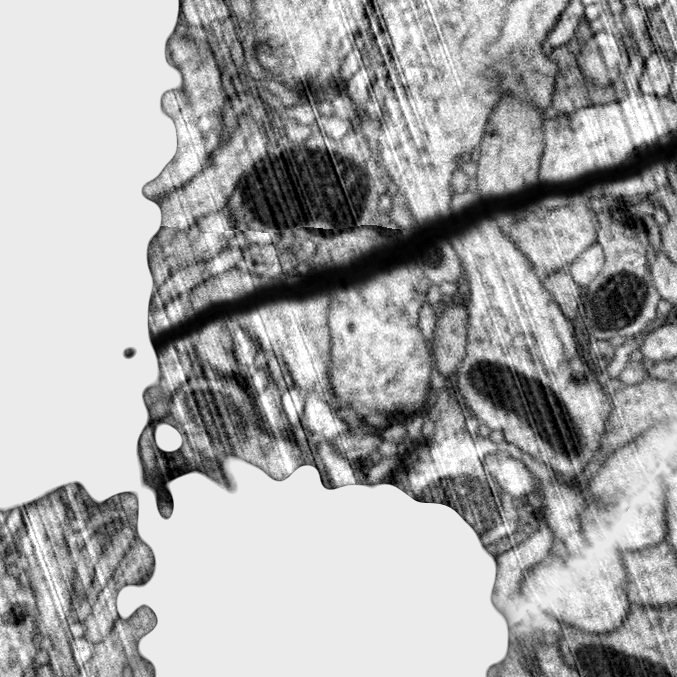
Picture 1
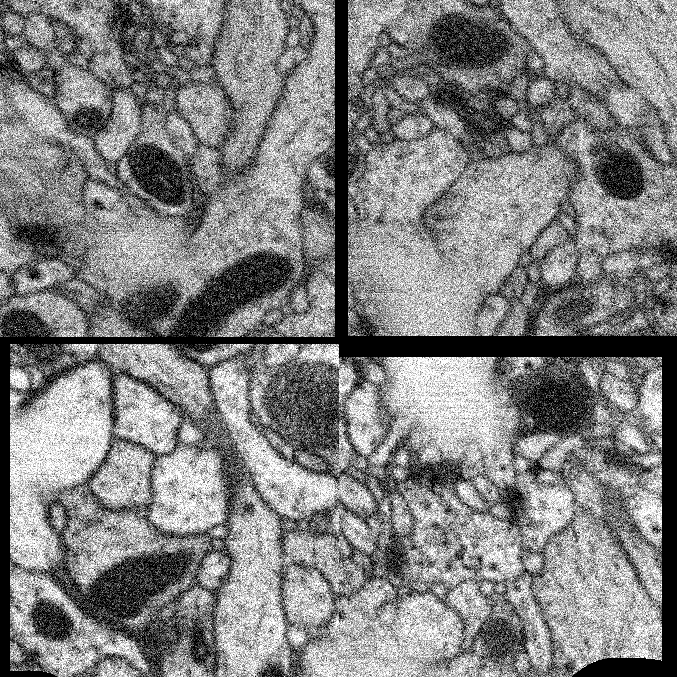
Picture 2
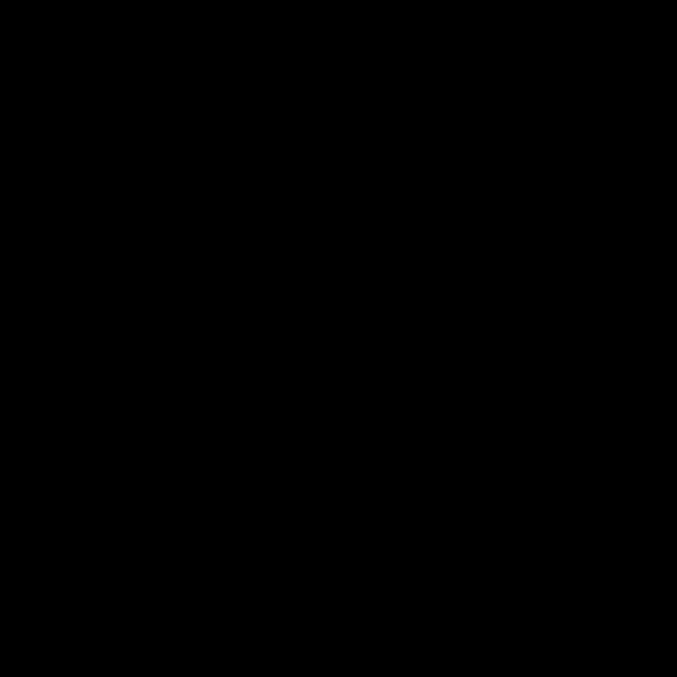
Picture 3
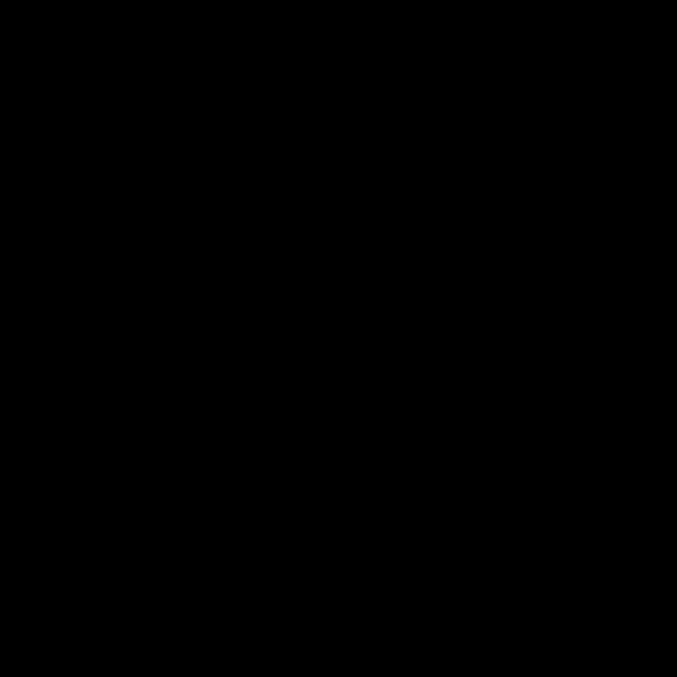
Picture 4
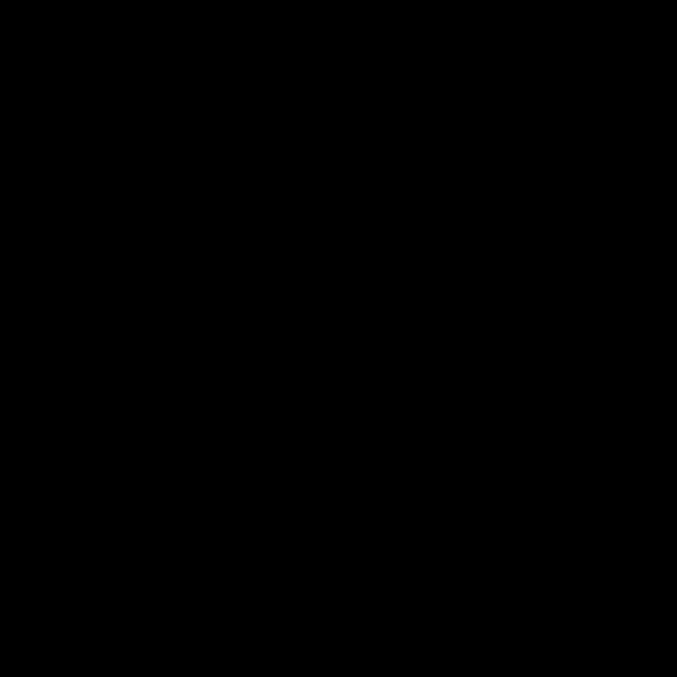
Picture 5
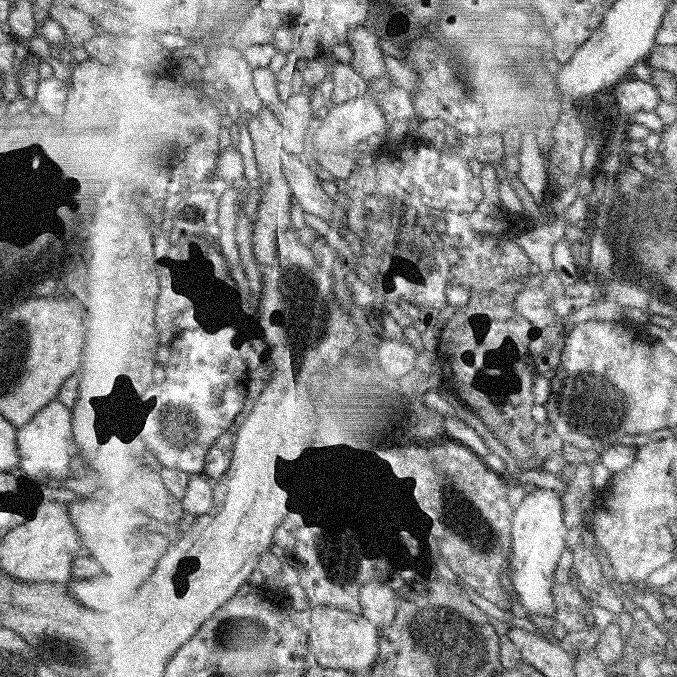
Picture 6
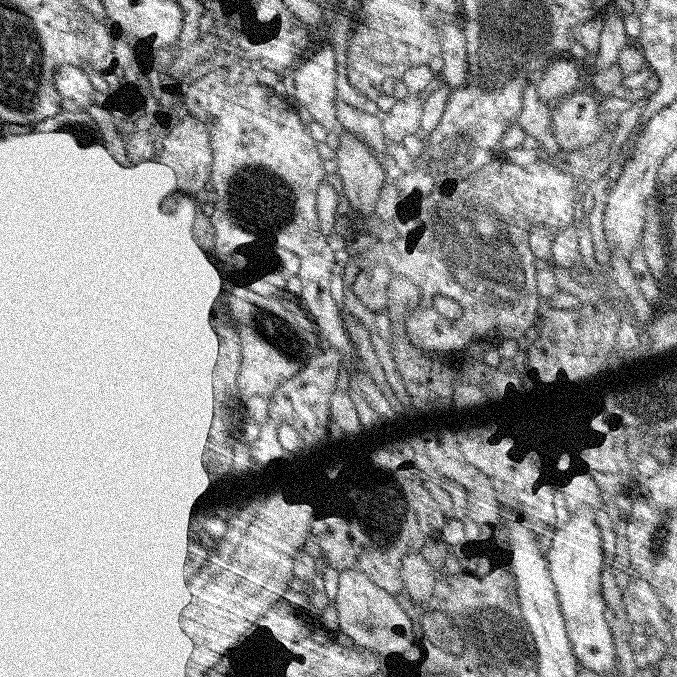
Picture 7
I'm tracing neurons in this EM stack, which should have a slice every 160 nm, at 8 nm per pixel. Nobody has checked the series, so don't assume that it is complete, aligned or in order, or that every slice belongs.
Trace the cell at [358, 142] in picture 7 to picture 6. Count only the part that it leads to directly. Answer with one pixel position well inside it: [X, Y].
[304, 334]

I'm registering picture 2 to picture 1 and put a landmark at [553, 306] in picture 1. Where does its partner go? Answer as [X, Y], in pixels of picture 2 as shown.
[224, 189]

